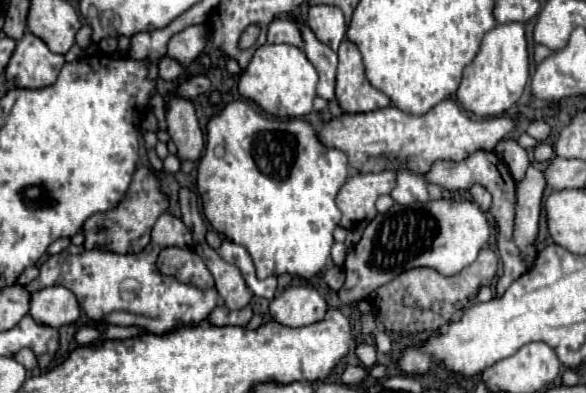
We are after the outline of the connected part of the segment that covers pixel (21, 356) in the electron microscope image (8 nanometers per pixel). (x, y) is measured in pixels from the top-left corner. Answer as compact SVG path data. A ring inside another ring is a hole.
M22 349L20 353L16 353L16 361L18 361L18 363L22 363L28 371L32 371L32 369L38 365L38 361L36 361L34 353L32 353L32 351L28 351L28 349Z

